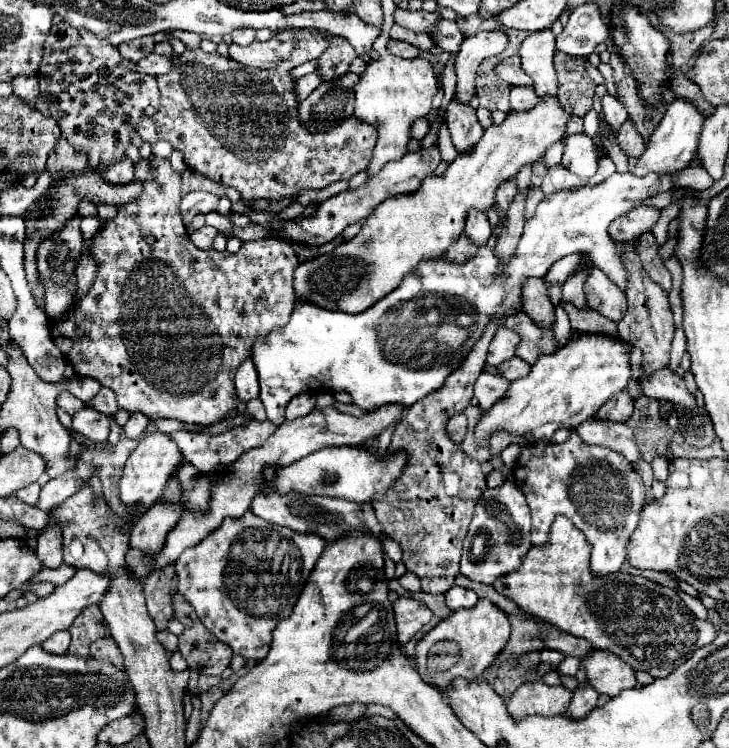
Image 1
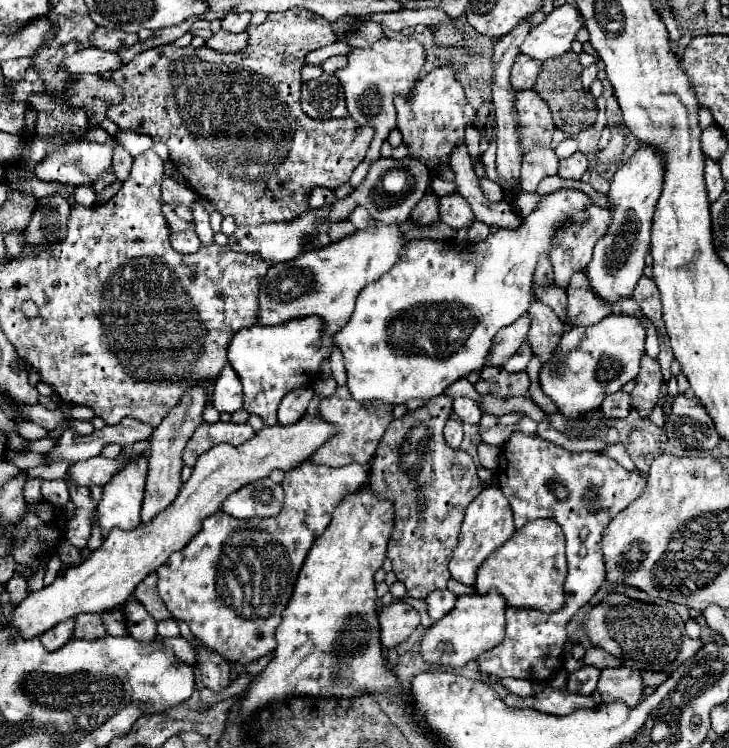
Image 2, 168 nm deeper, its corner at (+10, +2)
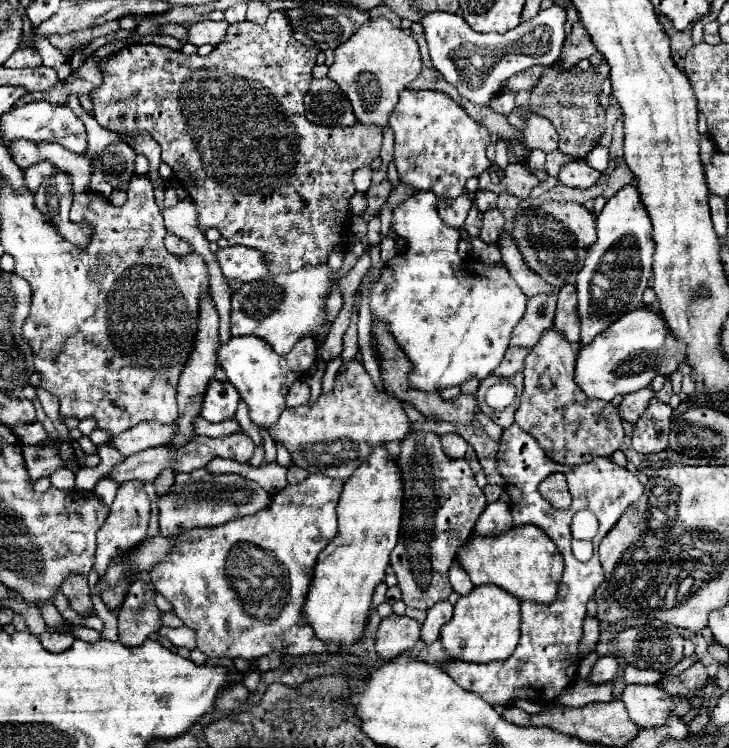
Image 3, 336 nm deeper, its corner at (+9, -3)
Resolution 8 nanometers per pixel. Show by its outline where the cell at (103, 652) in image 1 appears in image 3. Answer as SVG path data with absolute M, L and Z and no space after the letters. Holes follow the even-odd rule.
M71 574L61 584L63 594L69 598L69 604L73 610L79 612L79 616L87 618L93 616L93 602L89 598L89 584L83 574Z

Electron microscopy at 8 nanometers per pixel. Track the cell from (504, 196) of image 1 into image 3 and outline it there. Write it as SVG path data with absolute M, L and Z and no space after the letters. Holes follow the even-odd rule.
M475 192L475 204L481 212L487 212L489 208L495 208L497 206L497 194L495 192Z

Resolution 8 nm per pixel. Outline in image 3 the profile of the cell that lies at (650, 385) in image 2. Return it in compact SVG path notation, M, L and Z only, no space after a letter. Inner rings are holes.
M653 396L653 400L649 402L649 408L645 408L645 412L641 414L641 420L637 420L637 424L635 424L633 438L631 438L633 450L641 452L641 454L655 454L655 452L665 450L669 428L671 428L671 406Z

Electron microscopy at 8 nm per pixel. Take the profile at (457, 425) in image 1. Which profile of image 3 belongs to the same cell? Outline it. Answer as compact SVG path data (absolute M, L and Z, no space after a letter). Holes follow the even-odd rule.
M443 434L441 442L443 442L443 450L447 452L447 456L451 456L451 458L463 458L465 456L467 442L459 434Z

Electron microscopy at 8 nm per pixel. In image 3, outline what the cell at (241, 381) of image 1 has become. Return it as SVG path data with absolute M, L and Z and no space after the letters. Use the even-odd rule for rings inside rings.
M213 380L205 392L205 400L203 400L203 408L201 408L201 416L209 422L223 422L235 416L237 406L239 406L239 396L237 390L233 388L233 384L219 382Z

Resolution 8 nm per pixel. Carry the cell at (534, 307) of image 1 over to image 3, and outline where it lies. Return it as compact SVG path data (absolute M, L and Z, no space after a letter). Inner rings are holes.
M555 328L543 332L541 340L525 358L525 388L515 412L515 424L531 432L547 456L559 464L577 466L593 456L611 456L623 440L623 426L617 408L609 402L589 400L573 380L577 344L565 342Z

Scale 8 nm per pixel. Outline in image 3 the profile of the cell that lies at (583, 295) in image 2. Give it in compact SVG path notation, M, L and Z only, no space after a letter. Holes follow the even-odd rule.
M565 284L557 294L557 314L555 314L555 328L565 334L565 338L573 344L579 344L581 324L577 316L577 292L573 284Z

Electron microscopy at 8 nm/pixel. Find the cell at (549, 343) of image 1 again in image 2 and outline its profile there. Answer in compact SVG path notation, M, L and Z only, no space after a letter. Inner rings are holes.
M524 343L508 361L502 363L502 367L508 371L508 373L518 373L518 371L526 371L526 365L528 361L532 359L532 349L528 347L528 343Z

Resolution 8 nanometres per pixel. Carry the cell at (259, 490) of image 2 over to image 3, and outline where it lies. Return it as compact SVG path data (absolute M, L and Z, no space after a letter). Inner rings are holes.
M199 468L193 472L177 474L169 494L157 500L159 526L165 536L171 536L173 532L177 532L177 528L191 530L197 526L219 526L229 520L257 514L265 510L269 502L271 502L271 494L253 480L247 480L239 474L213 476L205 468Z

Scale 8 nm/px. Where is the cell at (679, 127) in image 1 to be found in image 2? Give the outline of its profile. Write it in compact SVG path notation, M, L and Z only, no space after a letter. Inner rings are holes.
M640 147L628 163L624 163L610 181L608 209L612 211L612 221L604 239L594 245L592 263L586 267L586 277L592 291L606 303L616 305L620 299L632 295L638 279L644 273L644 257L650 249L650 225L656 209L656 201L662 191L664 179L664 159L650 147Z

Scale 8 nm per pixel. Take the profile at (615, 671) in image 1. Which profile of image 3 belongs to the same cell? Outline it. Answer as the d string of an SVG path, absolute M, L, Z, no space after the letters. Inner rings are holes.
M627 684L621 692L621 702L629 712L629 718L641 728L665 724L665 716L669 712L679 716L689 712L689 704L685 704L685 700L671 702L671 696L655 684Z

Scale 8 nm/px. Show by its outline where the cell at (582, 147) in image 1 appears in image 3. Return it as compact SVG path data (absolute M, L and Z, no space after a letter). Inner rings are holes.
M571 160L567 164L561 166L561 172L557 176L557 180L565 186L573 186L573 188L589 188L597 182L599 172L593 170L591 166L587 166L583 160Z

